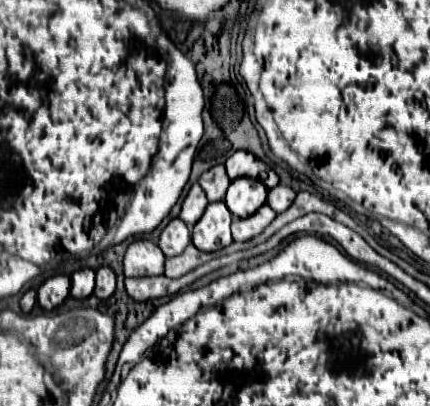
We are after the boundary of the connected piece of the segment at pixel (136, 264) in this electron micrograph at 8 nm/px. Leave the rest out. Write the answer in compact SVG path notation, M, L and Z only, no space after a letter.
M138 239L128 245L124 255L124 275L144 277L164 273L164 253L160 247L148 239Z

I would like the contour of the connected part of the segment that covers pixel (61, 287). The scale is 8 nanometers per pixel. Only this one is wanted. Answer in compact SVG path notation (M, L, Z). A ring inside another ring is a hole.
M54 275L48 277L40 287L38 287L38 303L42 309L50 311L56 305L60 305L70 293L70 277L68 275Z

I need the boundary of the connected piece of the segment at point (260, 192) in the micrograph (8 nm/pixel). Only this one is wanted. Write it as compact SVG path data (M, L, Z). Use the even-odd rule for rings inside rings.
M238 177L230 183L226 193L226 205L232 215L244 219L258 211L266 203L268 189L264 183L260 183L254 177Z

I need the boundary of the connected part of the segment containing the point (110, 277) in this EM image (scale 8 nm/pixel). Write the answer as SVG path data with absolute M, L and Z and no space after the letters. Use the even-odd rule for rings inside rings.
M100 265L96 269L96 287L94 287L94 295L98 299L108 299L116 289L116 275L112 271L110 265Z

